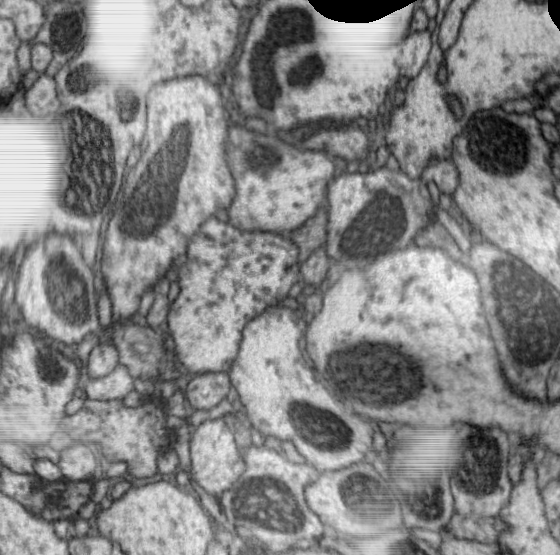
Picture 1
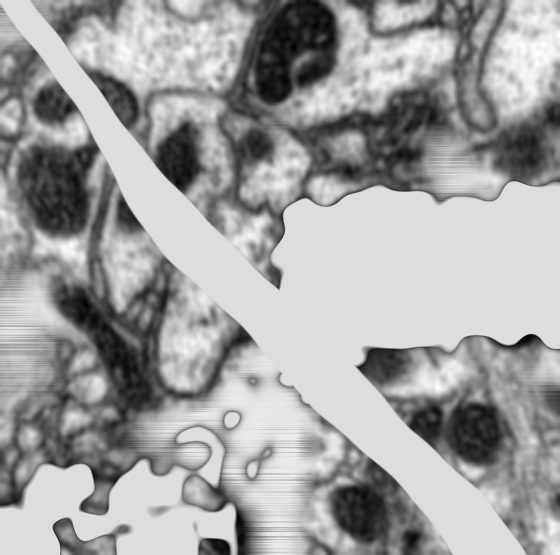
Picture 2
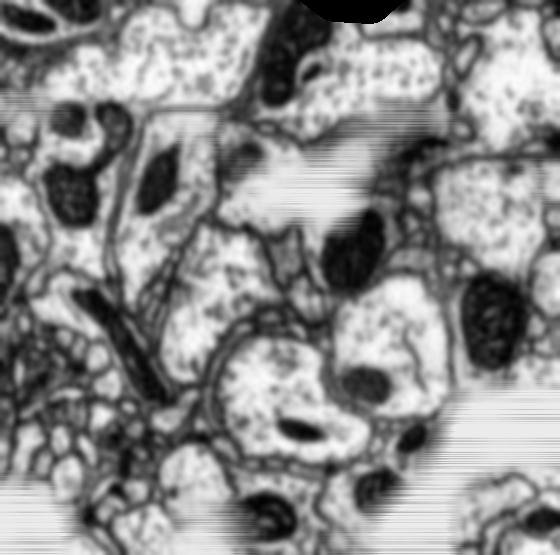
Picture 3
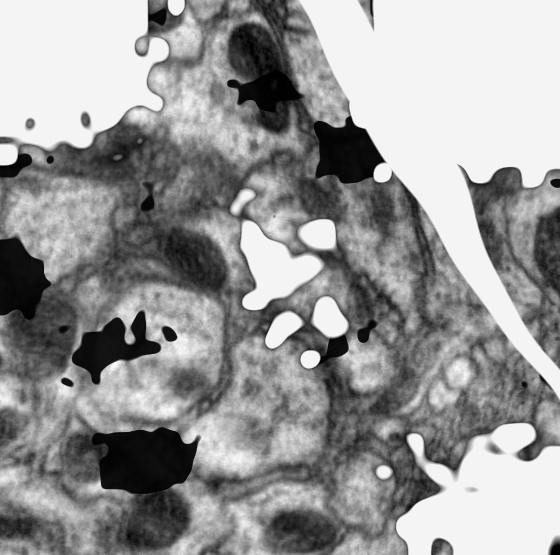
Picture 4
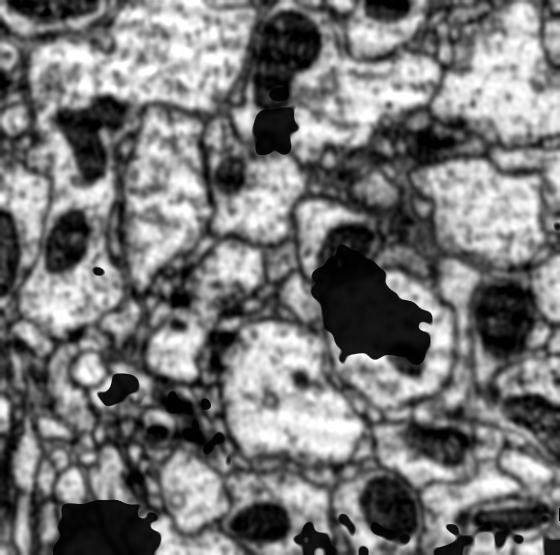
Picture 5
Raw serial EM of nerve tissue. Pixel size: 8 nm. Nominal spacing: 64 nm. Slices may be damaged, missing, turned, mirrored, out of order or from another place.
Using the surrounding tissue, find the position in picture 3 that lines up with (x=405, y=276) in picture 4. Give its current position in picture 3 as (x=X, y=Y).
(x=134, y=254)

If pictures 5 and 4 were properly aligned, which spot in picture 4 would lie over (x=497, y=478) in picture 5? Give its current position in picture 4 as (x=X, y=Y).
(x=41, y=490)

